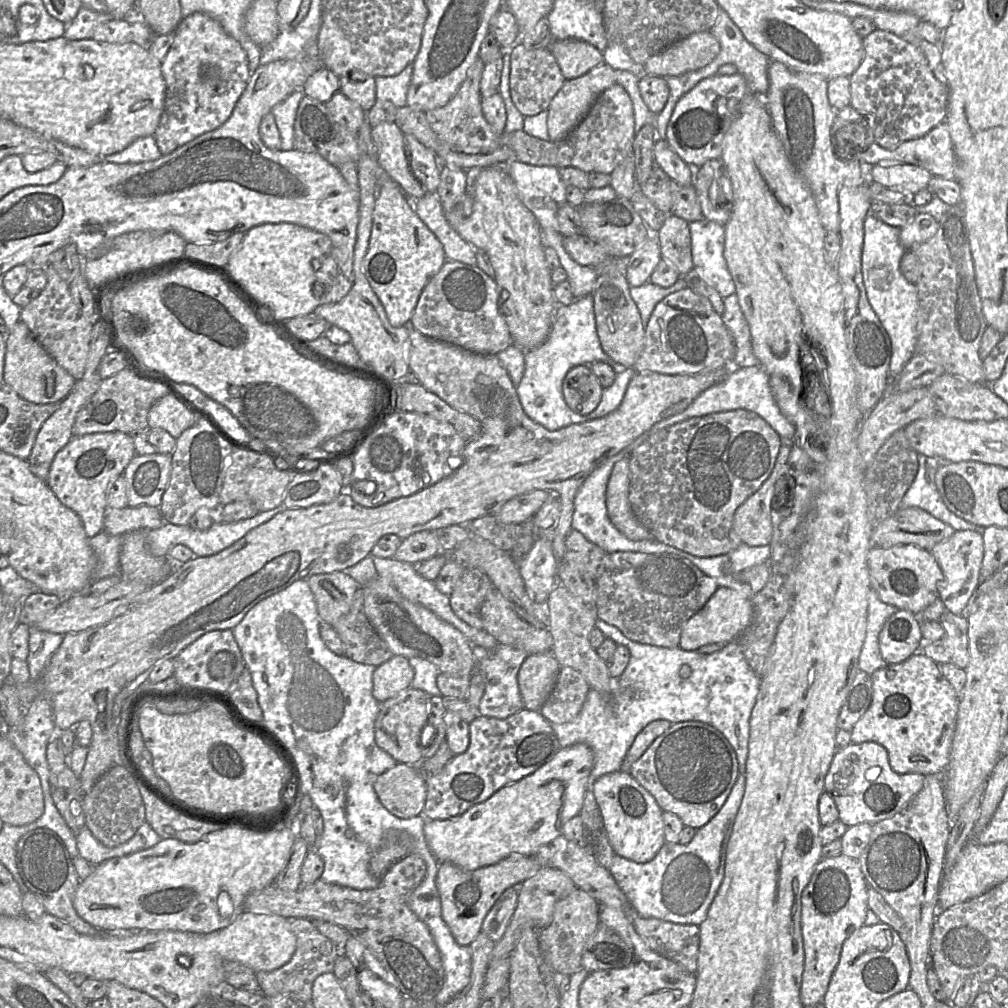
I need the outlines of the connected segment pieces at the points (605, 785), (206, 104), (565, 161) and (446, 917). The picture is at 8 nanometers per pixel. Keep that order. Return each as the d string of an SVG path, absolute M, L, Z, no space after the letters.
M621 770L599 777L591 784L591 791L616 855L637 863L651 861L665 843L663 811L654 797L630 773Z
M201 12L182 19L173 33L173 43L162 61L161 71L166 93L163 112L153 136L162 155L172 153L178 147L225 123L251 76L247 54L239 42L227 34L217 20Z
M615 83L603 91L584 119L558 144L558 168L572 166L584 172L611 174L623 159L633 152L635 119L631 99L626 90Z
M512 855L496 864L476 870L463 870L449 862L440 862L436 886L441 900L442 918L456 943L469 946L481 932L483 920L501 894L534 876L543 866L533 856Z

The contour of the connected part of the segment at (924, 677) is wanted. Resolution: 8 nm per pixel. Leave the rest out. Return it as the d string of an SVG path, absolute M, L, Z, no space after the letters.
M918 649L917 652L912 654L909 658L900 663L888 664L887 666L880 668L871 674L873 683L873 698L872 703L865 714L856 722L851 731L851 742L876 742L881 744L888 752L889 763L891 768L897 773L920 773L923 775L929 775L934 773L945 773L945 770L949 763L950 751L955 734L957 724L957 714L959 706L959 696L955 692L955 689L951 683L943 676L940 665L934 660L921 654L922 650Z

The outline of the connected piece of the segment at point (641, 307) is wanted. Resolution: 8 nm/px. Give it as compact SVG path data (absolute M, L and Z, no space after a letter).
M680 277L676 283L670 287L661 287L650 281L638 287L630 287L630 295L637 305L642 323L645 327L649 322L655 306L669 294L683 288L687 288L683 277Z

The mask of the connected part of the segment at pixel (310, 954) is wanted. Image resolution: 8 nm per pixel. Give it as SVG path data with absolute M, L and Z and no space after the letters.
M286 918L290 930L296 937L296 950L291 960L273 971L258 971L255 976L259 982L261 993L267 998L277 995L297 995L301 999L312 1001L312 987L316 978L334 971L336 958L339 955L337 946L320 933L313 922L306 918Z

